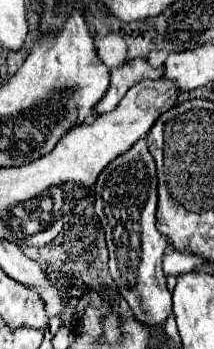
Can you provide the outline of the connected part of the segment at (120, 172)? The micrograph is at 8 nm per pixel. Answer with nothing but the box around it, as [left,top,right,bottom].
[94,140,172,326]

